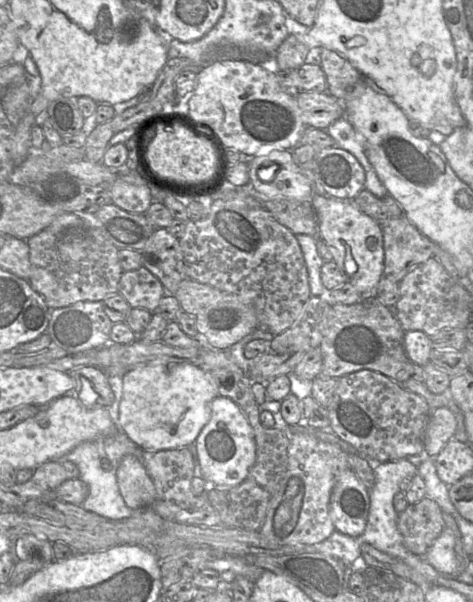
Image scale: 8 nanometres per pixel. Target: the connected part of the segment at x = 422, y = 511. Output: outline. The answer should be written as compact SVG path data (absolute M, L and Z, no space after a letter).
M426 496L417 503L408 504L406 509L398 514L398 529L403 536L404 543L412 553L418 556L426 554L445 528L443 511L435 501Z

